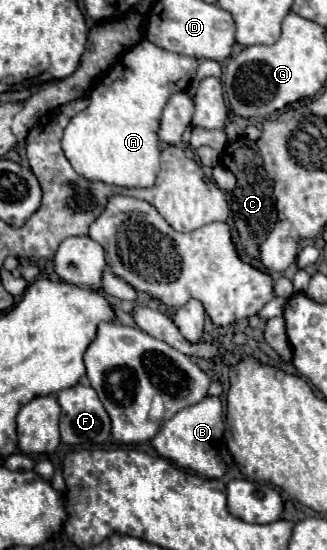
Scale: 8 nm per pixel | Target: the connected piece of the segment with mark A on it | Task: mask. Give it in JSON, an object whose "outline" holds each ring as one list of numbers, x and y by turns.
{"outline":[[142,38,126,50,90,92,90,104,64,128,62,150,72,168,88,178,126,188,148,188,160,170,158,126,172,92,186,90,198,60,158,48]]}

